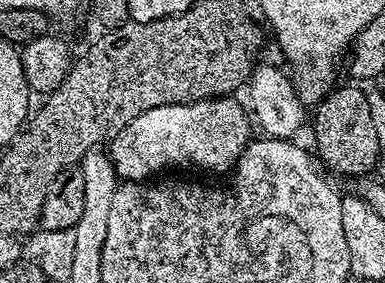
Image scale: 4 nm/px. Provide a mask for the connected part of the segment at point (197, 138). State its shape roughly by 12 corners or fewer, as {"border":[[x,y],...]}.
{"border":[[227,97],[160,105],[112,143],[119,180],[233,168],[252,139]]}

